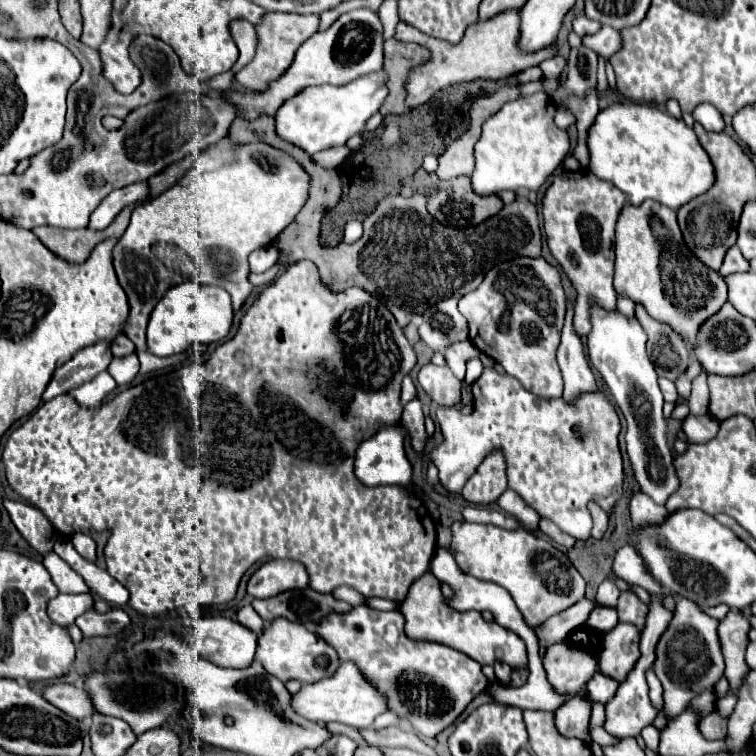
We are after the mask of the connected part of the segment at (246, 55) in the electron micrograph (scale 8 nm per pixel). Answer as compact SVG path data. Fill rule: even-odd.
M232 20L230 22L230 34L232 34L239 50L238 60L231 69L234 73L237 73L254 58L256 32L254 32L254 26L248 20Z

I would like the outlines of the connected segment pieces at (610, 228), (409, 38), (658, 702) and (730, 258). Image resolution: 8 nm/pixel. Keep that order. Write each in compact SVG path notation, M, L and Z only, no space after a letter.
M580 170L580 172L560 172L554 176L550 188L546 190L542 198L542 214L544 214L544 232L546 232L546 244L552 252L552 256L560 262L562 270L570 278L572 286L576 288L576 308L574 308L574 324L576 332L580 336L586 336L590 332L590 308L592 304L600 306L606 312L616 312L616 290L612 286L614 278L614 226L616 220L626 204L626 196L610 182L604 182L596 178L590 170Z
M506 10L496 16L492 16L486 22L476 22L468 32L464 34L464 40L460 44L448 44L446 40L432 38L428 34L418 32L414 26L400 22L396 28L396 40L404 42L418 42L420 46L430 50L430 60L412 70L406 82L406 104L408 108L416 108L424 102L428 102L436 92L440 92L446 86L458 84L458 82L470 82L470 80L500 80L508 78L514 72L522 72L528 66L536 66L552 56L556 56L558 46L552 44L550 48L542 48L538 52L522 52L518 48L518 36L520 36L520 10Z
M652 670L646 672L646 682L648 682L649 697L652 705L661 711L664 705L663 688L660 688L660 680L656 680L656 674Z
M732 246L732 248L726 252L726 258L724 258L724 264L722 264L720 272L722 272L724 276L728 276L728 274L734 274L734 272L748 272L748 270L750 270L748 260L742 256L740 248Z

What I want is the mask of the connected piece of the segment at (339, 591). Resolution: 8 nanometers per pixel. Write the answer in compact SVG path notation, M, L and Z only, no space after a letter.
M340 586L340 588L336 588L334 592L332 592L338 600L344 600L344 602L348 602L348 604L352 604L352 606L358 606L358 604L366 604L366 596L362 596L358 590L354 590L354 588L350 588L350 586Z

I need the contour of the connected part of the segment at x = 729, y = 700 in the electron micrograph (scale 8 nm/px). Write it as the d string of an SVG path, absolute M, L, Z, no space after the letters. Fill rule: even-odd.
M730 688L724 698L721 698L716 703L716 709L719 714L724 718L729 718L735 708L737 702L737 697L734 694L733 690Z

